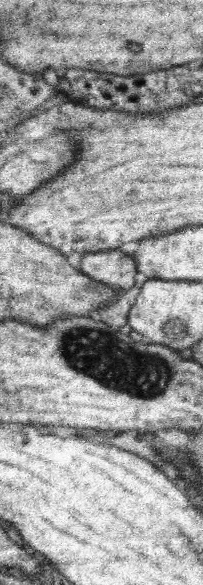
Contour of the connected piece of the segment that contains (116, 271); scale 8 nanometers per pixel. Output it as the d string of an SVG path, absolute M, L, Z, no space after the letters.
M119 249L91 252L81 258L81 271L97 282L127 291L137 276L135 259Z

